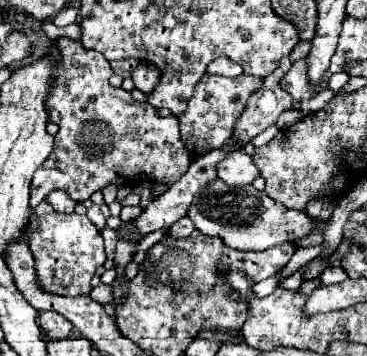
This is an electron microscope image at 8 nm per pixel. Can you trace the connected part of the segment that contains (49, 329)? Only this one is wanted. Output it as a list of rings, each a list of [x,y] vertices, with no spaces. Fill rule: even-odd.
[[[40,311],[38,319],[40,319],[40,327],[44,329],[44,333],[50,339],[66,339],[70,335],[70,331],[72,331],[70,321],[66,321],[66,317],[62,317],[60,313]]]

